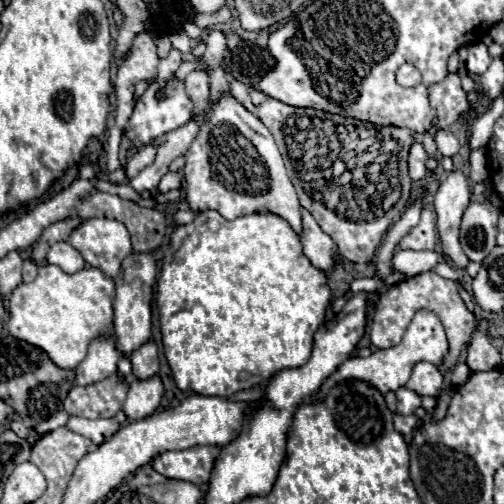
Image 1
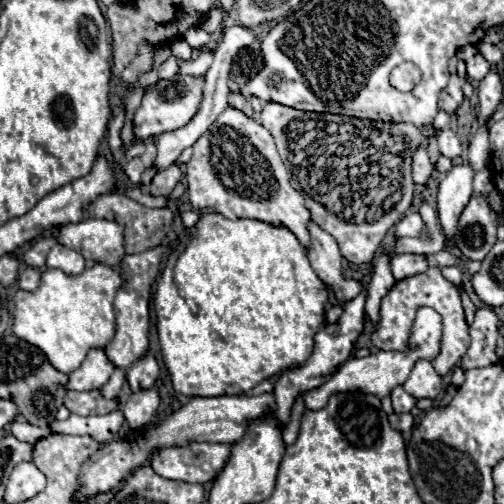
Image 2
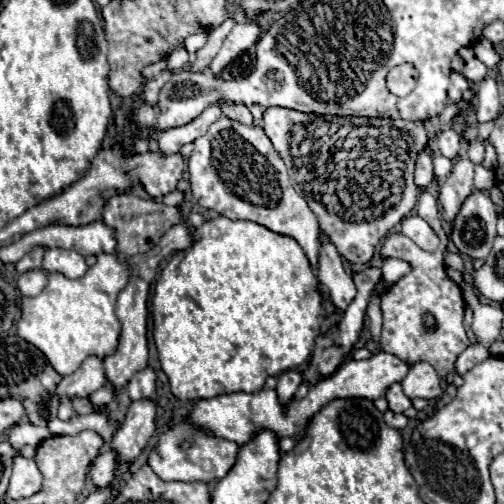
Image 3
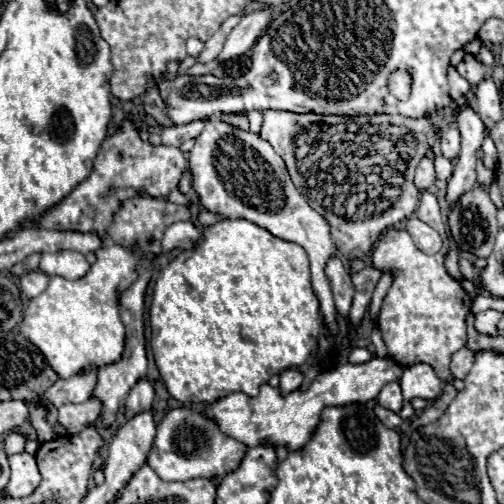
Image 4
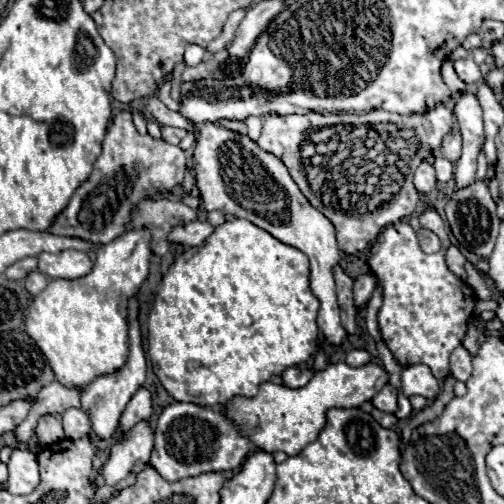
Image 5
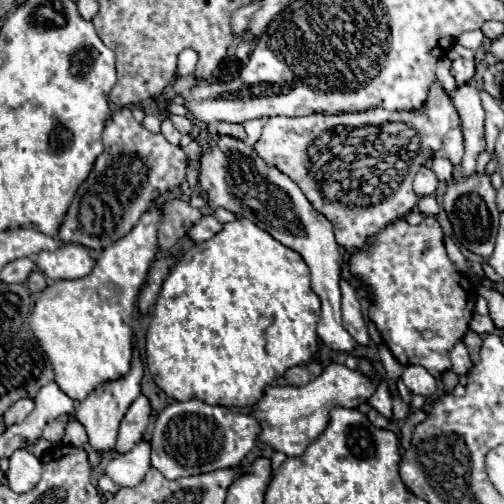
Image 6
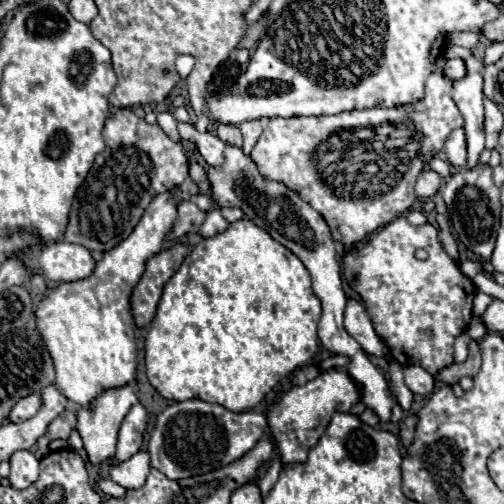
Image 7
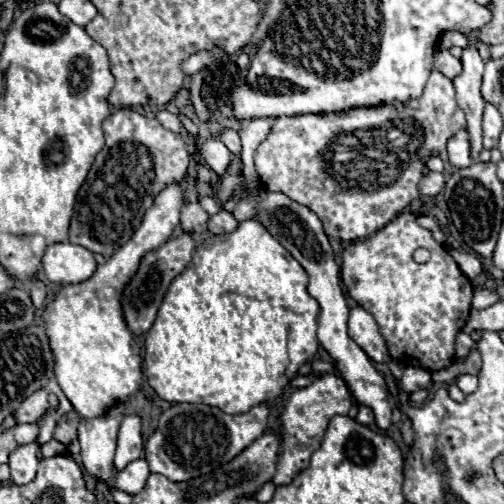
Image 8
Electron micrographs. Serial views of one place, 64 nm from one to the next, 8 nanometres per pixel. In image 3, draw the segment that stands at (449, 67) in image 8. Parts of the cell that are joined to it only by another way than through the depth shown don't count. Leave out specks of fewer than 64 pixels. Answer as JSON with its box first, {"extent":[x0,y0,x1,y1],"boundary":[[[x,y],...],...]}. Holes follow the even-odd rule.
{"extent":[462,58,488,82],"boundary":[[[472,58],[472,60],[468,60],[466,64],[464,64],[464,68],[462,68],[462,76],[468,80],[468,82],[480,82],[484,76],[486,76],[486,72],[488,72],[488,68],[478,60],[478,58]]]}

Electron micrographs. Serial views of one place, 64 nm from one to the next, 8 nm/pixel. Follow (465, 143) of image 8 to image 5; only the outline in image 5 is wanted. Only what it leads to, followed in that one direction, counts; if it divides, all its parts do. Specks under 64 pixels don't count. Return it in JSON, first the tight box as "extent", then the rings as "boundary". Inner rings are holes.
{"extent":[442,128,462,162],"boundary":[[[452,128],[452,130],[444,136],[442,156],[444,156],[446,160],[450,160],[450,162],[458,162],[460,152],[462,152],[462,136],[460,136],[460,130],[458,130],[458,128]]]}

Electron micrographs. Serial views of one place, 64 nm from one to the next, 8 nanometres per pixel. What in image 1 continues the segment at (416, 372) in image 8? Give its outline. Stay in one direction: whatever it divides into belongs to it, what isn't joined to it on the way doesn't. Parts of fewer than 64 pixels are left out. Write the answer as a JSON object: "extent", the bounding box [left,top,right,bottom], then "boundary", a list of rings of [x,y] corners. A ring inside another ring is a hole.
{"extent":[406,362,442,398],"boundary":[[[418,362],[412,370],[412,376],[406,384],[408,390],[416,392],[418,396],[432,396],[436,398],[442,390],[442,374],[438,372],[438,368],[430,362]]]}

